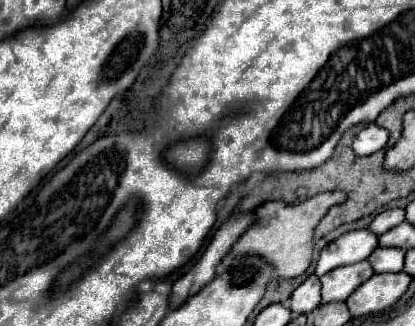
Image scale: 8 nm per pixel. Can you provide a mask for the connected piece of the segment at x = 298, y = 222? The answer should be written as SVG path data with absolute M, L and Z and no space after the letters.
M334 190L334 192L318 194L310 200L304 200L304 202L294 204L294 206L284 204L284 202L262 204L254 210L252 226L236 240L228 258L238 258L238 256L244 256L244 254L260 256L260 258L264 258L266 262L272 264L276 278L292 280L292 278L304 274L304 270L308 268L308 264L312 260L312 248L314 248L312 232L314 232L316 224L328 212L330 206L340 204L344 200L346 200L346 194Z

